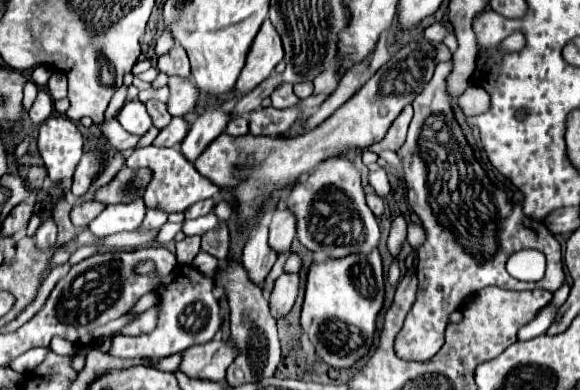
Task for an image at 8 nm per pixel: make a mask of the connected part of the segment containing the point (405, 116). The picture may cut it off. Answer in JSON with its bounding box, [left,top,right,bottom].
[365,106,413,154]

